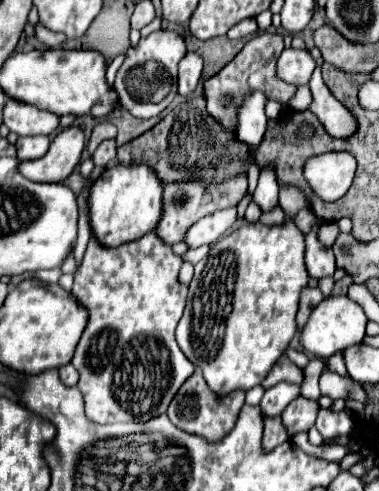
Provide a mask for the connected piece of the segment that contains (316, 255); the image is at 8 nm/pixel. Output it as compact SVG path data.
M318 224L312 226L312 230L306 234L306 268L312 278L324 278L332 276L336 270L336 258L330 248L324 248L324 244L318 240Z

